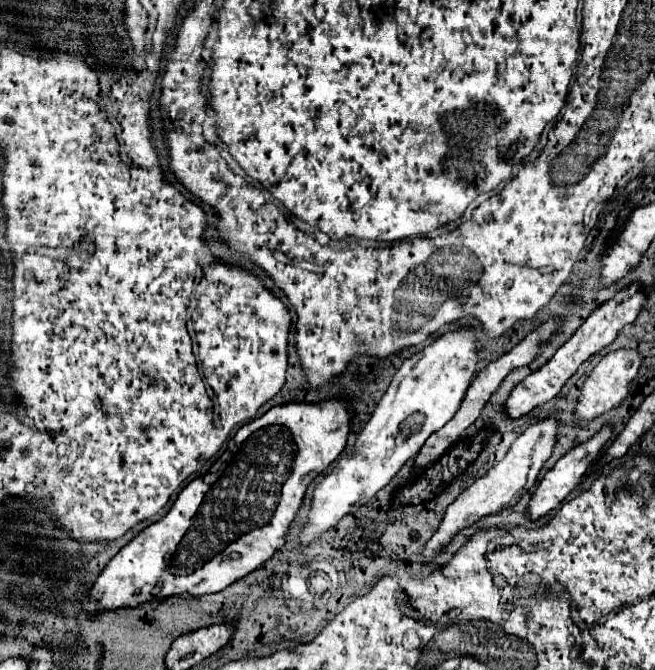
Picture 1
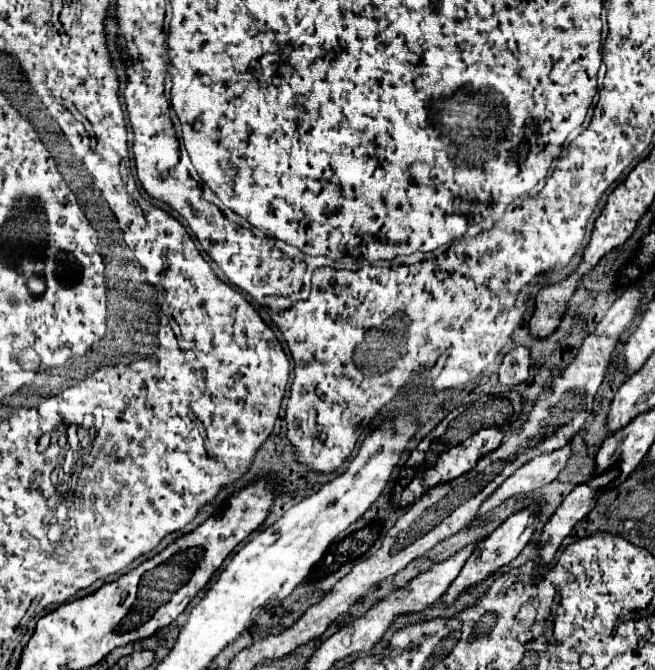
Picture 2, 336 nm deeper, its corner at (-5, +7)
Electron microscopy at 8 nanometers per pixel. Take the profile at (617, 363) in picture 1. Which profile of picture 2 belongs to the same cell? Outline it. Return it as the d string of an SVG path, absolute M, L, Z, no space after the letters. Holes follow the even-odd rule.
M569 442L565 448L557 448L557 452L547 452L545 456L537 456L537 458L529 460L529 464L523 464L513 476L509 476L489 496L489 500L485 500L485 504L481 504L477 516L489 512L491 508L495 508L497 504L501 504L503 500L507 500L511 496L527 494L527 492L533 492L533 490L549 484L565 468L571 454L573 454L573 450L571 450L571 442Z

